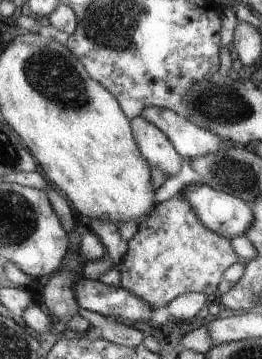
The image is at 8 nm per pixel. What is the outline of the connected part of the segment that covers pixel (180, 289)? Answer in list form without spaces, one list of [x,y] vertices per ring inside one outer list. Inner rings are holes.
[[[181,192],[163,201],[152,210],[138,226],[137,233],[128,240],[127,254],[120,260],[119,286],[134,294],[137,298],[149,303],[149,306],[163,308],[174,298],[185,293],[205,293],[214,300],[217,285],[223,280],[223,272],[235,262],[242,262],[235,254],[230,239],[209,230],[193,212]]]

